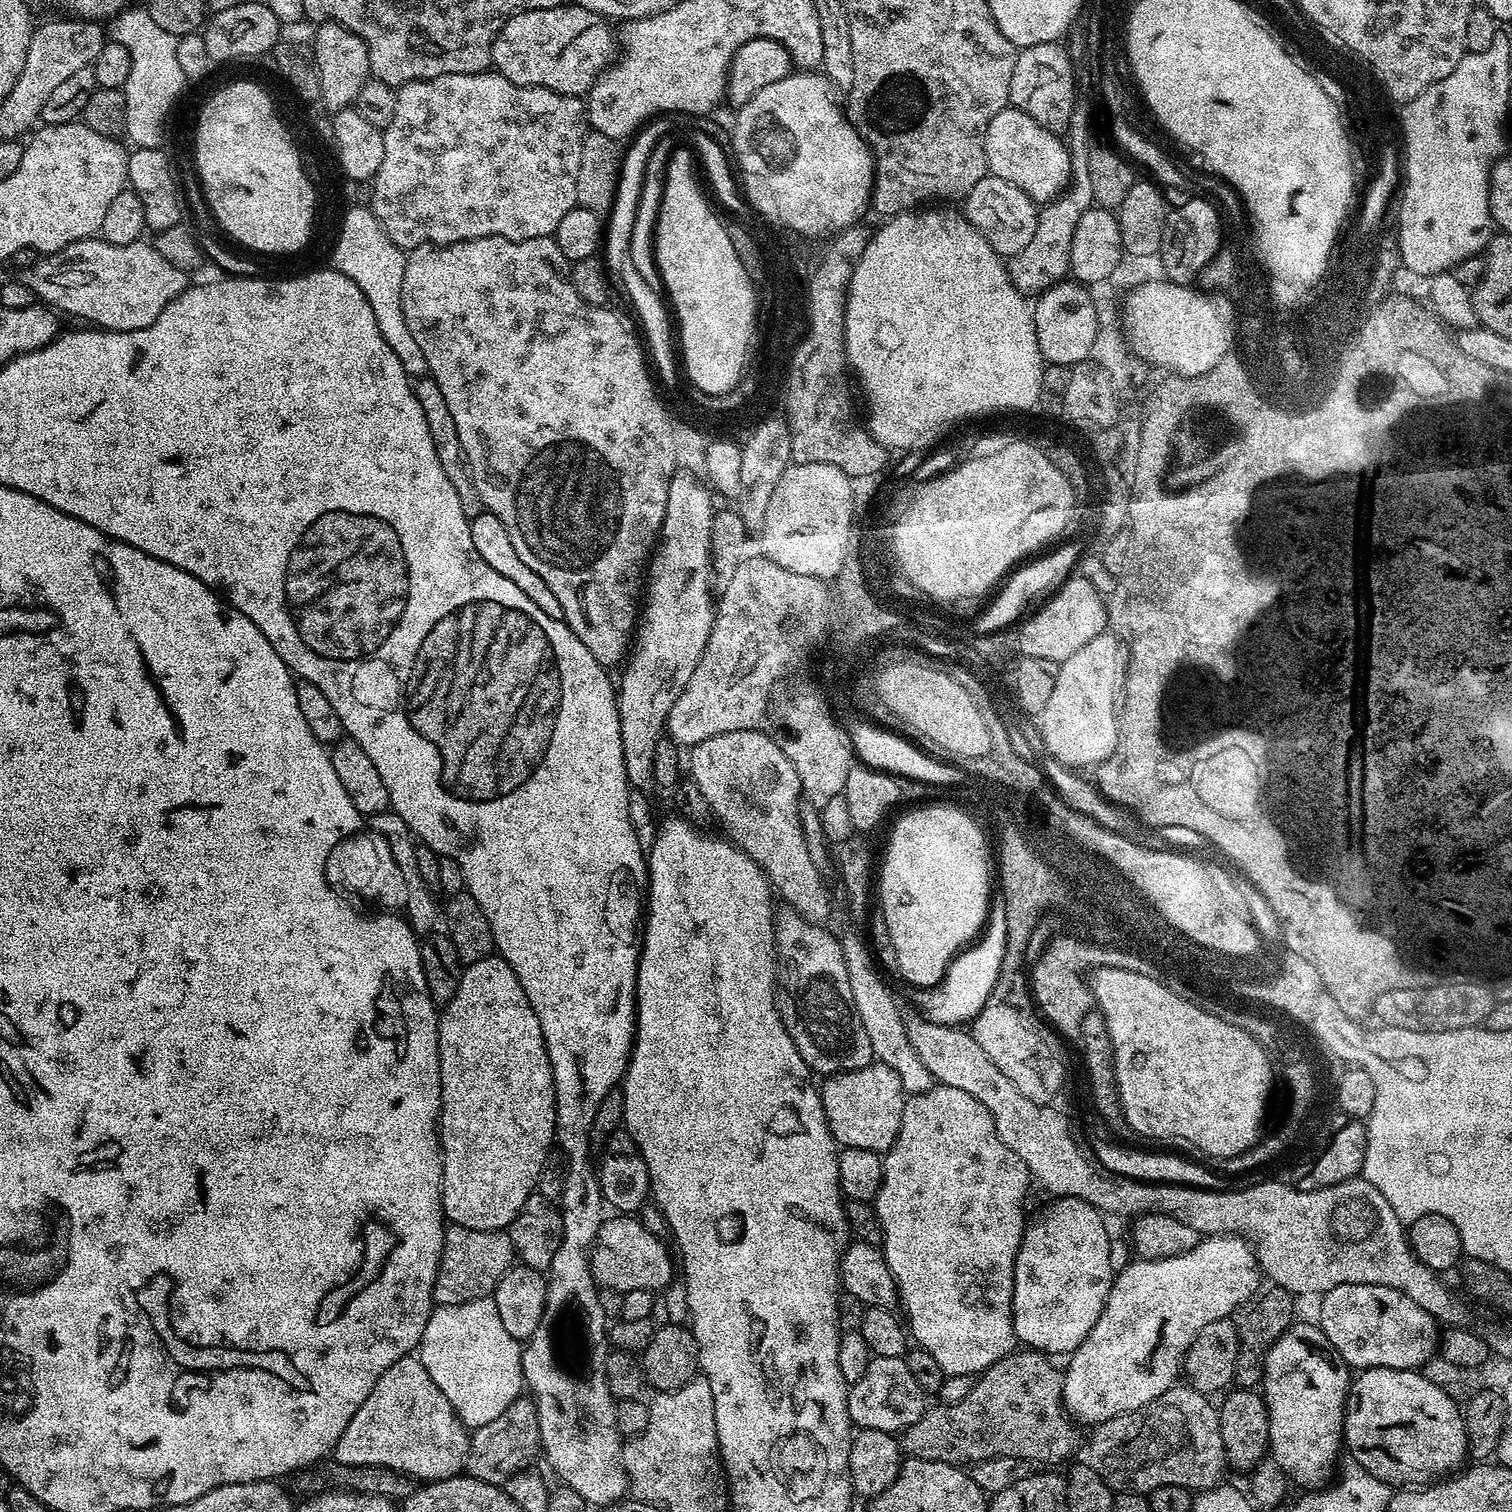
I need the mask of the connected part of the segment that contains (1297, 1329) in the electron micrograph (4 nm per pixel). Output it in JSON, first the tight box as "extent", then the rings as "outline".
{"extent":[1262,1323,1350,1490],"outline":[[[1293,1323],[1269,1348],[1264,1358],[1262,1395],[1268,1407],[1271,1459],[1293,1485],[1316,1490],[1329,1483],[1340,1448],[1342,1452],[1344,1410],[1350,1399],[1350,1368],[1334,1355],[1319,1326],[1300,1323]]]}

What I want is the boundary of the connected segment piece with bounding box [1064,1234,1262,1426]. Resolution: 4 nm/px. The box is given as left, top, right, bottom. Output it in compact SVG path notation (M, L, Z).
M1227 1234L1223 1236L1205 1236L1190 1251L1183 1252L1180 1256L1171 1256L1161 1260L1141 1260L1136 1258L1128 1262L1123 1269L1115 1273L1112 1288L1109 1290L1108 1301L1105 1302L1101 1316L1094 1324L1093 1329L1086 1334L1085 1340L1077 1346L1076 1351L1067 1357L1068 1368L1066 1367L1065 1373L1064 1407L1068 1409L1073 1417L1078 1418L1081 1425L1102 1426L1107 1420L1113 1420L1115 1416L1133 1412L1150 1402L1154 1402L1162 1394L1170 1391L1179 1381L1176 1379L1182 1376L1184 1360L1188 1356L1188 1351L1194 1342L1194 1338L1198 1338L1198 1334L1203 1328L1210 1326L1210 1322L1229 1319L1233 1315L1232 1311L1235 1308L1242 1307L1248 1299L1251 1301L1261 1291L1260 1280L1262 1281L1262 1269L1257 1249L1242 1236L1230 1236Z

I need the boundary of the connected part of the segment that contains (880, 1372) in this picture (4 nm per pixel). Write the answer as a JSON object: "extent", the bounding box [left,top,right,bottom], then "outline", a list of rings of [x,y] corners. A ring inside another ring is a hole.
{"extent":[848,1356,926,1434],"outline":[[[873,1356],[866,1374],[858,1378],[848,1390],[848,1417],[857,1429],[869,1428],[893,1434],[903,1433],[904,1429],[914,1426],[922,1418],[926,1407],[926,1393],[918,1386],[918,1378],[910,1370],[904,1356],[882,1358]]]}

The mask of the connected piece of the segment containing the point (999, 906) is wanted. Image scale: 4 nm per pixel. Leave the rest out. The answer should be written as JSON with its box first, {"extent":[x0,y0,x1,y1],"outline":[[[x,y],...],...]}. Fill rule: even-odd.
{"extent":[898,897,1006,1027],"outline":[[[995,897],[990,904],[989,917],[982,935],[976,943],[963,949],[948,965],[948,970],[940,984],[932,988],[916,988],[912,984],[901,983],[898,994],[919,1006],[919,1015],[936,1025],[959,1027],[969,1023],[981,1012],[997,982],[1006,950],[1006,912],[1003,900]]]}

